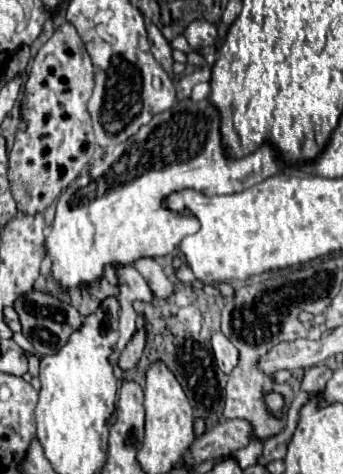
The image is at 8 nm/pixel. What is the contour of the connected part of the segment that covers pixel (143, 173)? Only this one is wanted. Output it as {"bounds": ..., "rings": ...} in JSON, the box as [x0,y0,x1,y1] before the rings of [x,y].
{"bounds":[44,99,284,291],"rings":[[[184,99],[176,103],[166,115],[156,115],[148,125],[140,127],[140,131],[130,137],[126,143],[114,147],[110,159],[94,163],[90,167],[90,183],[88,187],[70,185],[58,199],[56,217],[52,223],[52,231],[44,241],[46,255],[52,261],[52,277],[56,283],[70,291],[74,287],[98,283],[104,277],[104,267],[116,265],[132,265],[142,257],[166,257],[170,255],[178,243],[200,229],[200,223],[190,215],[176,215],[162,207],[162,201],[172,191],[190,187],[206,195],[222,195],[222,193],[238,193],[244,191],[278,171],[284,165],[276,161],[276,151],[270,145],[262,145],[256,153],[242,159],[226,159],[222,141],[220,141],[220,115],[212,107],[208,99],[198,103]]]}

